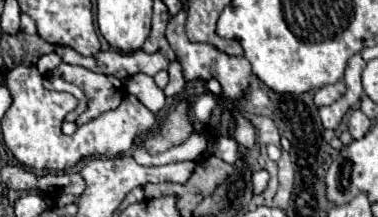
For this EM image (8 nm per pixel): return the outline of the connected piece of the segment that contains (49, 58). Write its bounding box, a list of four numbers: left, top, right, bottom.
[37,53,61,75]

